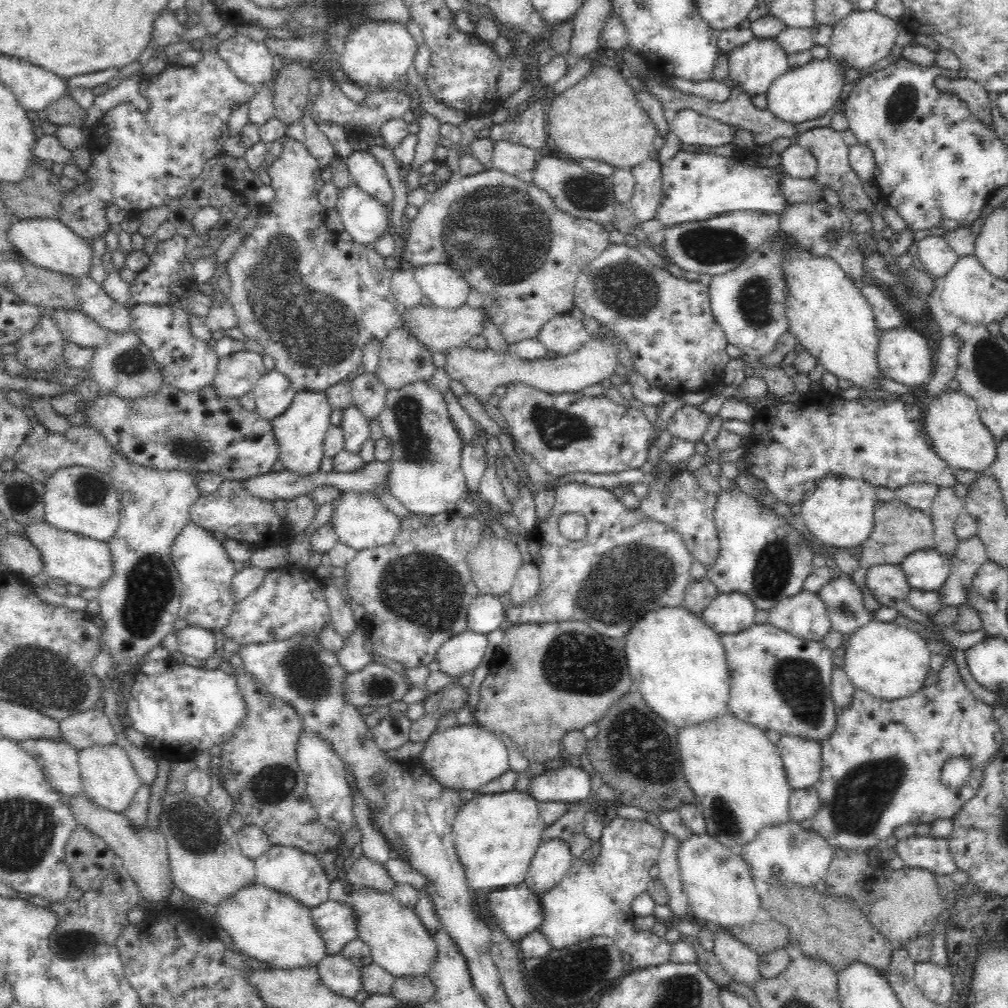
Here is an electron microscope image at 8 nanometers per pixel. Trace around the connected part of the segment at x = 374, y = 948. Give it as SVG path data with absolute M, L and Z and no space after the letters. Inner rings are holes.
M344 878L334 879L329 884L329 899L350 906L357 915L358 938L371 948L373 963L383 968L394 978L428 977L432 964L436 962L436 941L422 924L416 912L402 906L391 894L377 890L362 890L348 884Z

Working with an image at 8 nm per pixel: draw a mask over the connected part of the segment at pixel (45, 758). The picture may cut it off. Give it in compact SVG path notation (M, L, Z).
M36 738L22 740L19 745L38 763L45 778L49 780L51 786L66 798L76 798L85 795L82 787L82 778L79 765L79 750L72 748L64 740L56 742L49 738Z

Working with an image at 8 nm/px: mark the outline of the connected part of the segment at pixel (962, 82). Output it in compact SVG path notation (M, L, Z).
M938 76L934 80L934 86L942 92L950 92L958 96L970 109L972 114L978 115L978 118L991 124L990 109L992 104L988 101L989 93L975 80L965 77L946 78Z

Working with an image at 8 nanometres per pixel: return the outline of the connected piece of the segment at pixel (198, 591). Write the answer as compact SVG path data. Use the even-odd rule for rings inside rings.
M190 521L175 538L171 557L183 583L178 618L208 630L216 631L228 626L237 603L232 594L232 582L237 572L224 543L216 539L212 531Z

